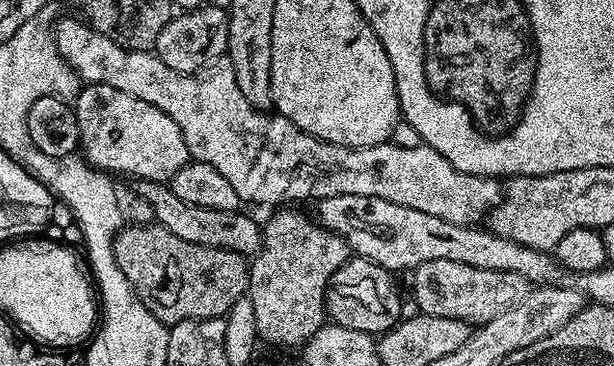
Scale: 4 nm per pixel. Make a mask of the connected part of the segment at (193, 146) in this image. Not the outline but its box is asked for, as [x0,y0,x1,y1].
[52,17,503,226]

